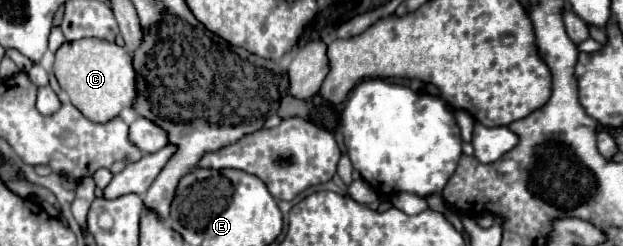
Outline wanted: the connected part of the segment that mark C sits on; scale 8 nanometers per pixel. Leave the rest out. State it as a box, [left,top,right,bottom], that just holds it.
[54,38,138,124]

